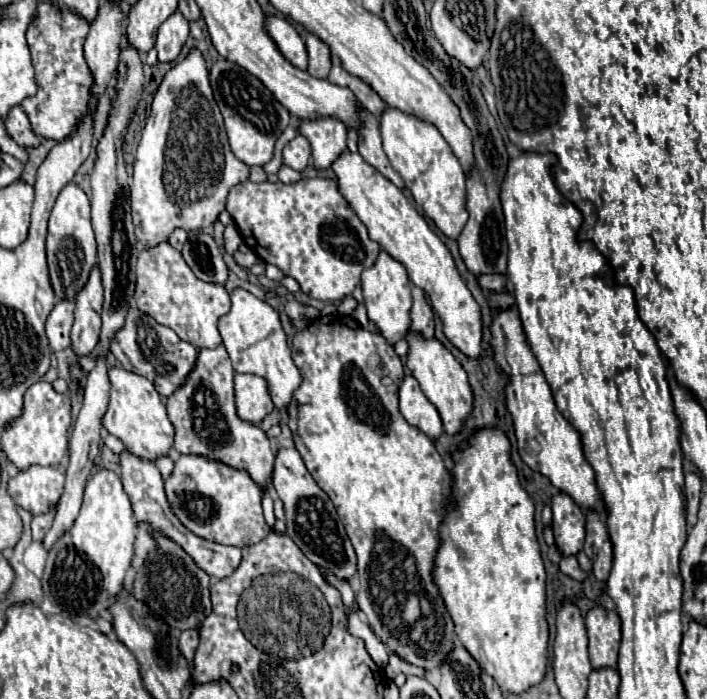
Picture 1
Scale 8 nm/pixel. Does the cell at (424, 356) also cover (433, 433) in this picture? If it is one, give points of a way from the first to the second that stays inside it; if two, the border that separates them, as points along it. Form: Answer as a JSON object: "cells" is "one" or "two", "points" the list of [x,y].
{"cells":"two","points":[[411,374],[419,381],[421,390],[429,399],[429,402],[437,408],[437,412],[439,412],[439,416],[441,416],[443,421],[444,433]]}

